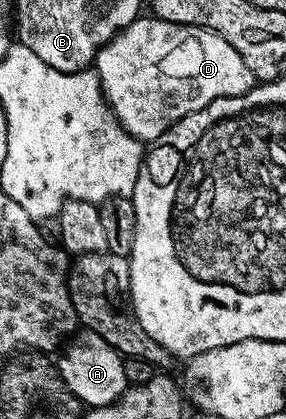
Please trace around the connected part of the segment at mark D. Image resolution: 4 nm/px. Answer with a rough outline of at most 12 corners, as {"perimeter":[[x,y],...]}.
{"perimeter":[[140,16],[95,57],[144,144],[255,73],[204,26]]}

